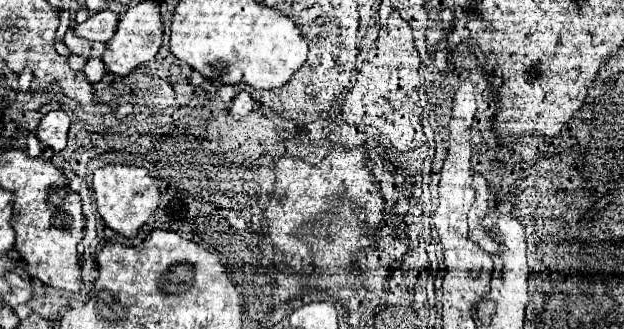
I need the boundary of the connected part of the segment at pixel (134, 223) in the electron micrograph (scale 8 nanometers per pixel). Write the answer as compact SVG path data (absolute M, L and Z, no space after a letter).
M107 164L99 168L93 174L93 190L95 200L99 200L99 212L105 224L109 224L111 230L123 234L125 238L131 238L137 234L137 230L147 222L151 214L159 208L161 192L155 184L155 180L147 174L141 166L125 166L125 164Z

